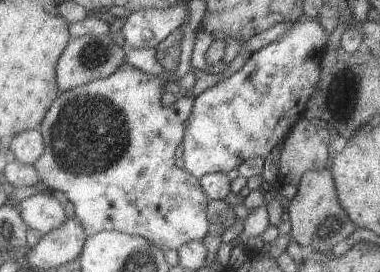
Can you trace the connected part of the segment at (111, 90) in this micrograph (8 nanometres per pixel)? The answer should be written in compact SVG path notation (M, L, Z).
M126 62L113 75L109 77L83 84L78 88L73 88L61 93L55 103L51 106L50 112L47 113L45 121L39 127L42 131L46 150L45 153L34 163L39 172L40 179L52 190L61 190L68 199L75 205L75 217L85 228L88 236L94 236L103 230L121 230L133 235L146 237L150 242L157 244L161 249L180 250L186 243L205 239L205 235L210 233L211 221L207 219L207 202L208 195L205 193L201 180L195 177L189 170L179 169L175 165L177 161L177 147L184 142L186 135L187 123L191 114L194 112L195 98L179 98L173 105L165 107L161 103L161 97L167 89L169 79L163 76L153 75L144 72L142 69Z

